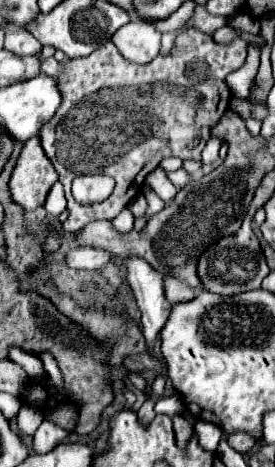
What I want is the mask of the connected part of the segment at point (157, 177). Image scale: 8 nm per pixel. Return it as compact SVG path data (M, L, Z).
M159 166L146 176L145 184L152 188L165 203L174 199L178 192L166 177L165 171Z

